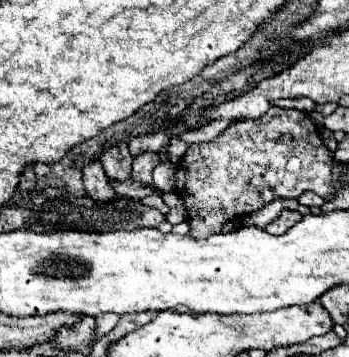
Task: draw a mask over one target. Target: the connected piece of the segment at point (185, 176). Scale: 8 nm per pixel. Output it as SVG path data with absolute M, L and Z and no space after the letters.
M274 107L260 119L236 121L216 139L190 145L186 157L176 167L176 193L182 197L188 211L188 235L206 239L208 235L218 233L226 221L236 221L242 215L254 213L274 199L298 199L304 191L318 193L324 199L332 197L332 163L332 151L320 139L316 125L306 111Z

